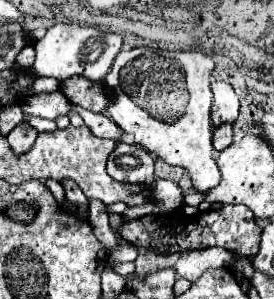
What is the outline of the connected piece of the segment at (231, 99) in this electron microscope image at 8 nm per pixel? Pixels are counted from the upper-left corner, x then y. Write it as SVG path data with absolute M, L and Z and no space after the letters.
M213 82L213 108L211 108L211 120L213 128L219 128L225 122L235 122L239 114L239 98L233 92L233 86L227 82Z

